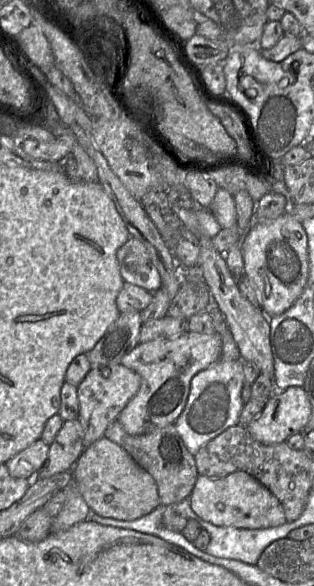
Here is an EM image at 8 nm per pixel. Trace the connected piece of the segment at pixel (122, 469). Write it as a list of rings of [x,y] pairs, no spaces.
[[[105,437],[84,449],[71,473],[91,512],[98,516],[132,521],[151,513],[160,505],[154,478],[120,445]]]

